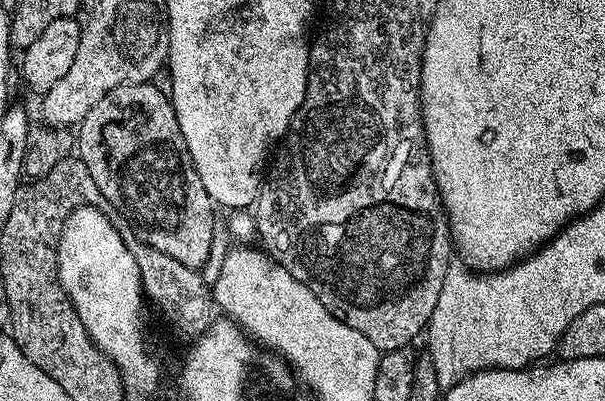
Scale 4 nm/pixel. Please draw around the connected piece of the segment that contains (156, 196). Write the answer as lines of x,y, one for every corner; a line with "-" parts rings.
148,83
119,85
106,93
77,126
77,156
85,163
89,175
93,175
100,198
124,209
143,228
143,237
147,240
144,242
150,248
173,255
173,259
177,259
177,263
185,263
185,267
202,270
209,259
213,231
217,228
217,209
209,191
205,191
205,183
201,183
201,175
197,175
197,167
193,167
175,108
164,90
162,93
155,83

